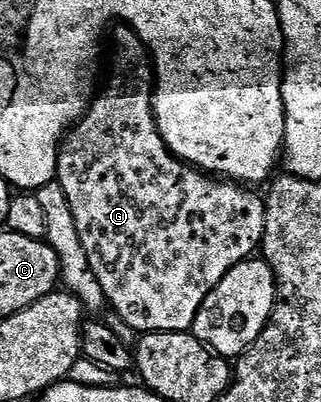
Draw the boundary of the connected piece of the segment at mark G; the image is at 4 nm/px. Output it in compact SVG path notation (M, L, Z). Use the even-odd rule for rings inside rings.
M117 26L112 29L113 53L109 56L109 77L104 77L103 87L94 95L88 112L72 125L71 131L64 137L57 153L57 174L55 180L62 184L63 190L70 202L71 212L78 227L79 238L82 239L83 249L87 252L87 259L95 278L103 288L108 307L122 319L135 333L147 332L188 332L192 329L195 318L211 290L219 286L223 277L245 260L250 259L260 249L263 230L265 229L265 202L256 196L252 187L240 182L218 178L210 173L202 172L191 164L186 164L172 150L168 148L161 137L157 119L153 113L155 103L155 69L149 49L139 38L135 29L128 26Z

